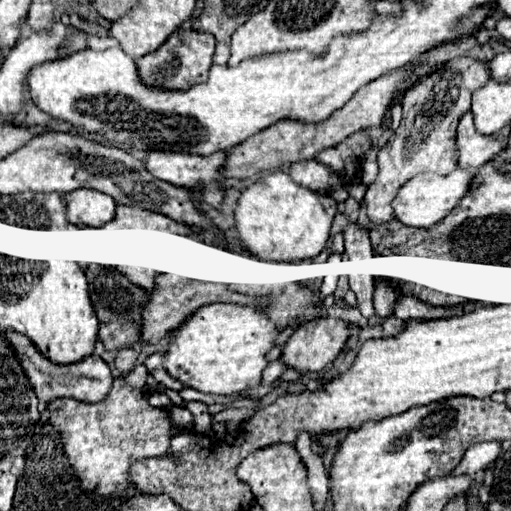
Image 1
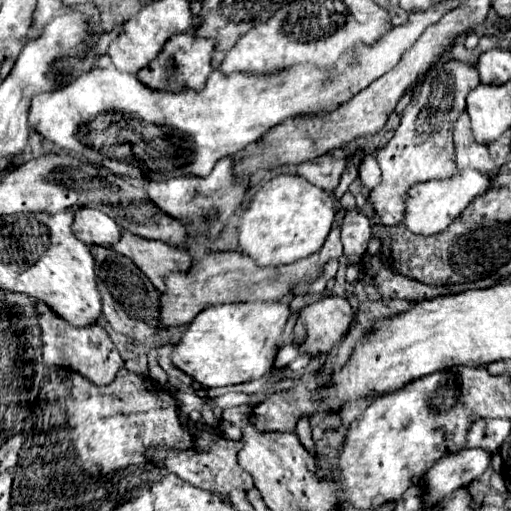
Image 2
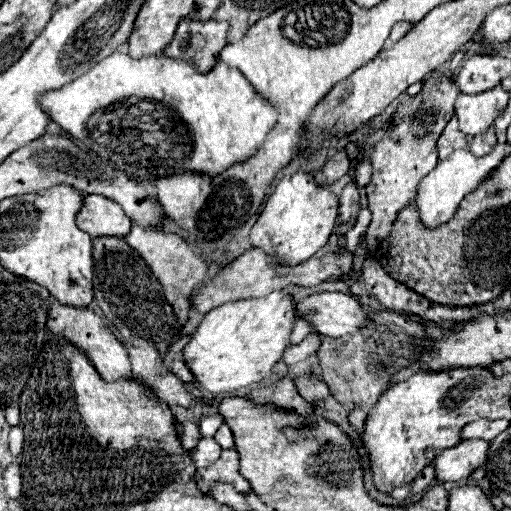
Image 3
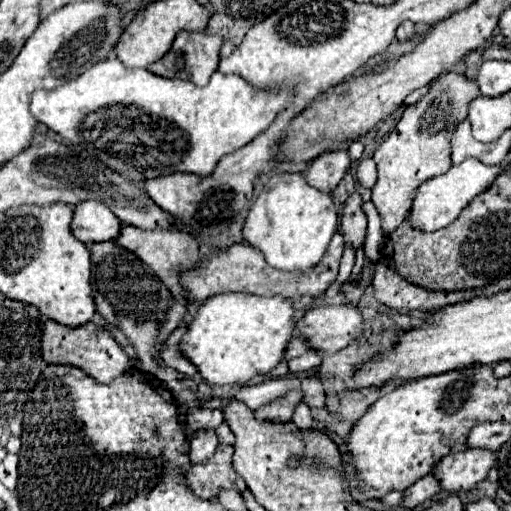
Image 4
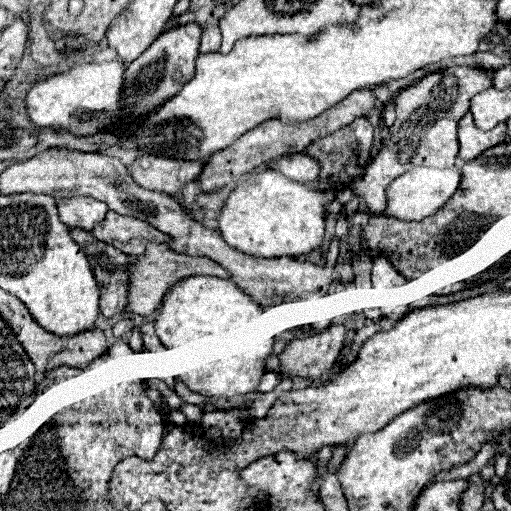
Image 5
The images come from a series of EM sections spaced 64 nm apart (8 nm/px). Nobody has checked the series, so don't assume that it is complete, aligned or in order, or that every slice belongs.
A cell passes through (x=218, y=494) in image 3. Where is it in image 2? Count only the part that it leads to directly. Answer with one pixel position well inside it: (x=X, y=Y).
(x=240, y=500)

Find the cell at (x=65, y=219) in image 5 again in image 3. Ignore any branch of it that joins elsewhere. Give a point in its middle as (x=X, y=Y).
(x=101, y=217)

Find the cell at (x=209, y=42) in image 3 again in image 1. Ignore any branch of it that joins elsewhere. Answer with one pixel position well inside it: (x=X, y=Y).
(x=184, y=63)

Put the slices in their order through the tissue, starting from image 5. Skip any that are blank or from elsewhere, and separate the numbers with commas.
5, 1, 2, 4, 3

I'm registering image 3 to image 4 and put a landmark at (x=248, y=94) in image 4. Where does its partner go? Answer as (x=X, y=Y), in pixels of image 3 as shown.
(x=252, y=87)

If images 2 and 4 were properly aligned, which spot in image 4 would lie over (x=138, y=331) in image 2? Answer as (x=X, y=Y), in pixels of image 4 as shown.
(x=138, y=325)

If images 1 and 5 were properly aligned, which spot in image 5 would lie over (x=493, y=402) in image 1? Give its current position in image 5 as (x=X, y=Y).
(x=501, y=389)

